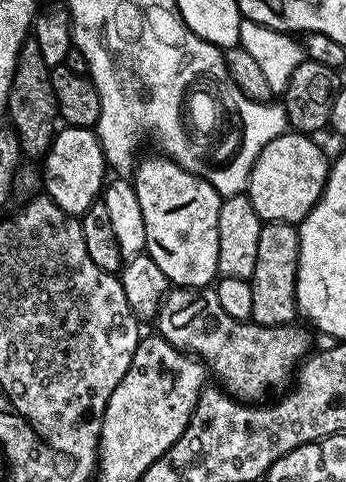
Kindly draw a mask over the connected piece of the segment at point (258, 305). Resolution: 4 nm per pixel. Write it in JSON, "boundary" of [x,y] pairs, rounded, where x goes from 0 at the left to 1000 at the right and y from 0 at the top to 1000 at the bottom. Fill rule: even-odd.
{"boundary":[[[769,461],[749,481],[749,523],[737,529],[737,564],[725,579],[725,639],[728,666],[754,676],[832,676],[861,658],[864,490],[858,479],[861,471],[844,461]]]}

